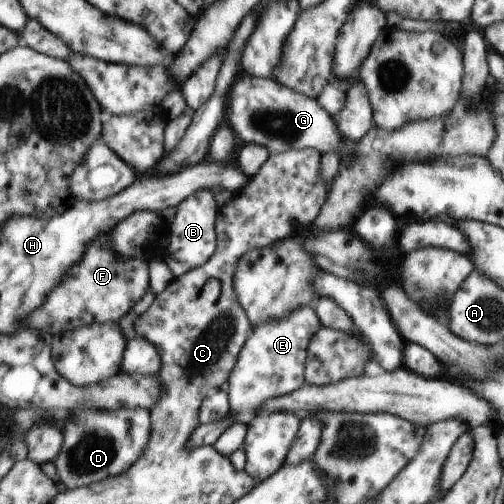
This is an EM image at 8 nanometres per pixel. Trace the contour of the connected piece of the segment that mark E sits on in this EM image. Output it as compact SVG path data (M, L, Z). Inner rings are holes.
M308 305L296 308L281 319L267 319L253 328L229 378L228 394L235 420L249 426L267 399L291 394L305 385L309 341L320 328L314 306Z

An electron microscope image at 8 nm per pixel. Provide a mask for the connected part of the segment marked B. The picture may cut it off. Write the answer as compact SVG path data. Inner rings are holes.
M201 189L190 194L178 206L168 236L168 248L162 253L164 262L174 278L203 266L214 255L214 248L218 247L217 232L214 232L214 218L217 218L216 202L216 196L212 196L212 192Z

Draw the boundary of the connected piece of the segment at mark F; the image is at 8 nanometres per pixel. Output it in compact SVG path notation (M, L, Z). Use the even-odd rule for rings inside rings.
M102 234L94 244L90 244L86 256L72 268L72 272L58 284L58 288L46 300L46 308L42 306L34 316L28 318L26 326L36 330L46 328L54 330L76 330L90 324L116 323L122 319L150 291L149 264L144 260L120 260L108 250L108 236Z

